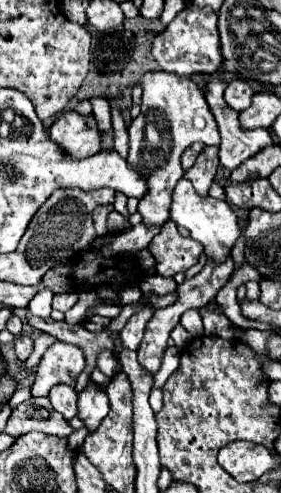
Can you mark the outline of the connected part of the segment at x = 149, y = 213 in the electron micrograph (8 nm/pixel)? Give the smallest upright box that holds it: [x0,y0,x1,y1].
[128,73,220,227]

